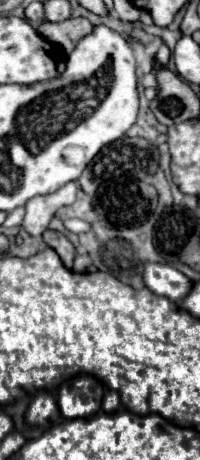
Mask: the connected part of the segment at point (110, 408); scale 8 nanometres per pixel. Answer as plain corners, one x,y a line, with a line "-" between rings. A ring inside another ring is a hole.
106,392
106,396
104,396
104,402
102,402
102,410
104,412
116,412
116,410
120,410
120,396
118,396
118,392

